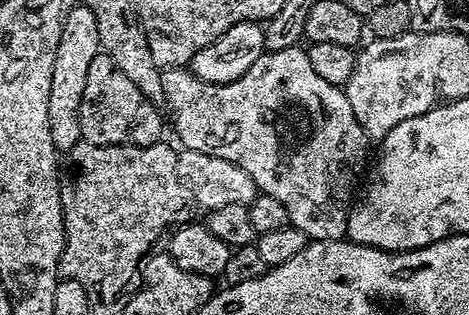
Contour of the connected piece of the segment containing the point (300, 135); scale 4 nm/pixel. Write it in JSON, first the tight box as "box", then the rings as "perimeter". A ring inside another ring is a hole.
{"box":[161,46,371,241],"perimeter":[[[295,46],[291,49],[266,51],[264,55],[259,57],[259,61],[255,61],[255,65],[251,65],[251,69],[247,69],[247,73],[243,73],[243,77],[239,77],[230,83],[208,83],[203,81],[193,75],[192,70],[188,66],[171,67],[162,70],[161,80],[163,81],[165,103],[173,113],[173,123],[177,129],[178,137],[181,138],[182,144],[180,146],[184,150],[202,151],[208,155],[223,157],[223,161],[238,163],[255,181],[260,194],[270,195],[271,197],[276,197],[278,201],[283,201],[283,209],[287,209],[290,224],[298,227],[304,235],[309,236],[310,240],[332,241],[346,238],[345,230],[347,229],[349,212],[352,211],[355,202],[353,190],[356,189],[357,182],[360,181],[361,174],[365,171],[365,162],[369,159],[371,140],[363,129],[363,125],[359,125],[359,121],[351,107],[351,101],[347,101],[344,90],[336,83],[323,81],[323,77],[319,77],[319,73],[315,73],[315,65],[311,65],[308,50]]]}

